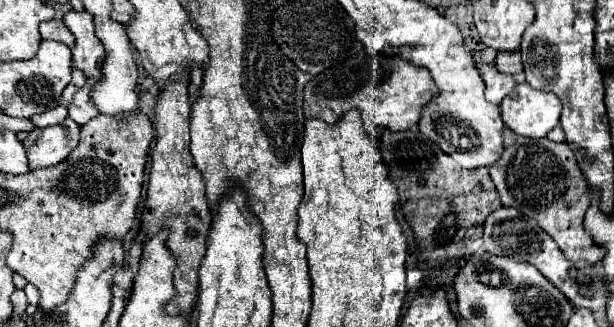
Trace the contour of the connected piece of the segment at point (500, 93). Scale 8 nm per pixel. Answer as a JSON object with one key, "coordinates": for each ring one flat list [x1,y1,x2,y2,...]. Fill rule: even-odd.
{"coordinates":[[492,62,478,64,478,70,480,70,480,76,486,84,486,100,492,104,500,104,502,98,516,86,514,76,498,72]]}

